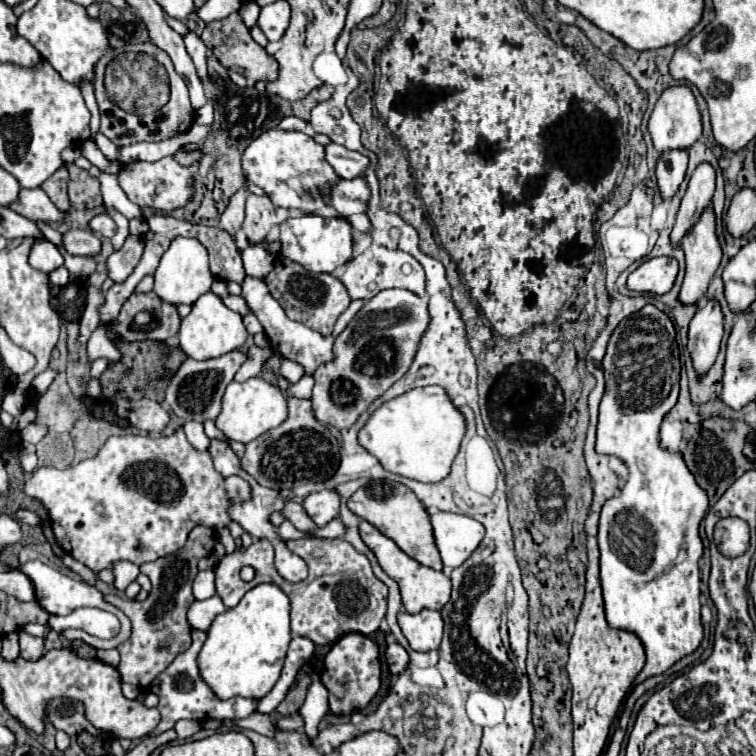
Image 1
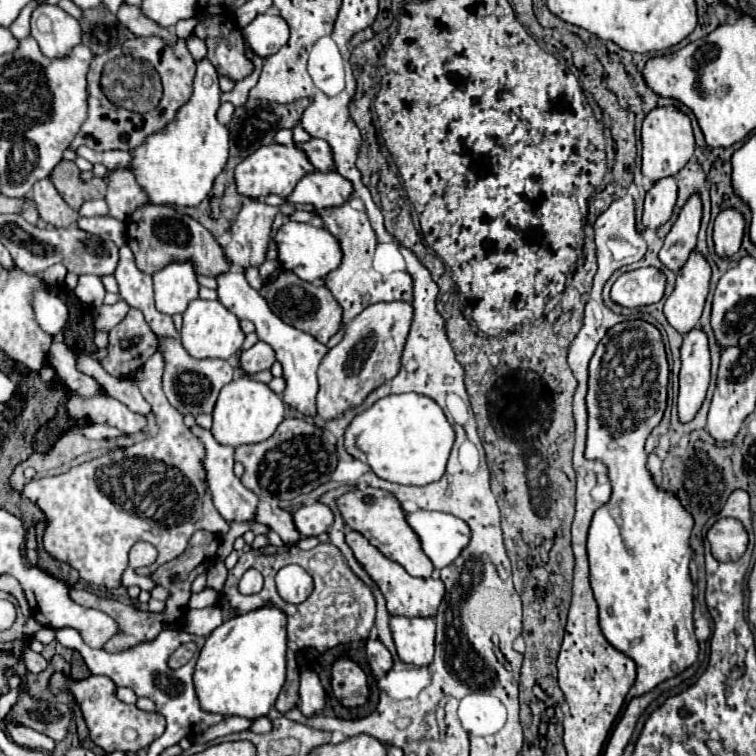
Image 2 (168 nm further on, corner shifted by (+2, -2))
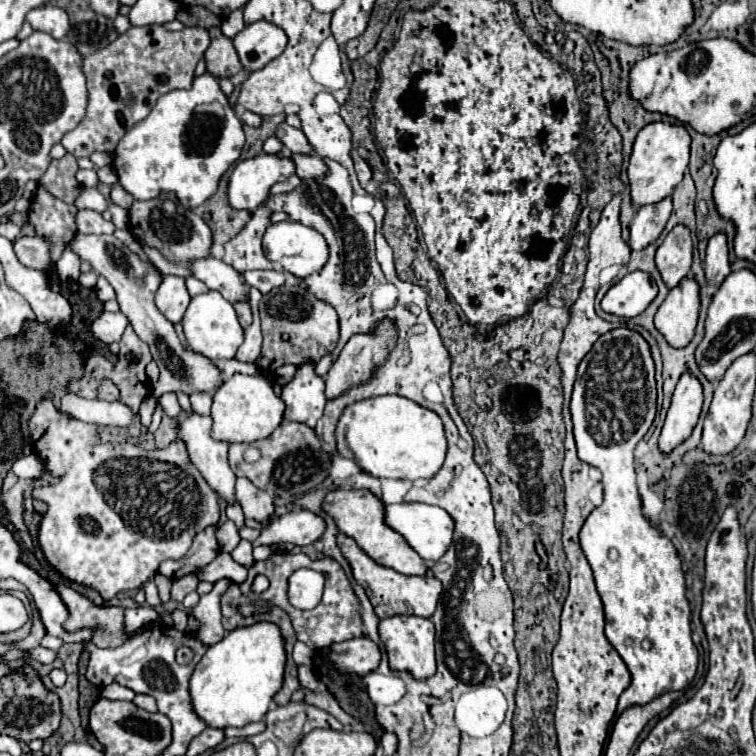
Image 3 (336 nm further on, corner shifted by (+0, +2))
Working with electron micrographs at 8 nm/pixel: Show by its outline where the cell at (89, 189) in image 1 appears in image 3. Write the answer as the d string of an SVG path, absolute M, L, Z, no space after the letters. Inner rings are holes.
M64 155L62 159L54 159L48 167L48 171L42 175L40 183L50 191L54 197L62 199L64 203L74 203L78 195L82 193L82 185L76 181L78 163L74 155Z

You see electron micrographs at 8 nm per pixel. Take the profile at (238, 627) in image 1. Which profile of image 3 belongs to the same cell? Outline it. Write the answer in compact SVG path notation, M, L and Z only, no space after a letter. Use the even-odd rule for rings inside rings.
M258 621L248 627L236 627L224 635L218 643L210 645L200 663L196 665L192 679L190 679L190 695L194 703L194 711L198 717L206 721L210 727L244 727L252 721L262 721L268 713L270 701L280 691L284 681L284 665L286 665L286 651L284 651L284 637L280 627L270 621Z

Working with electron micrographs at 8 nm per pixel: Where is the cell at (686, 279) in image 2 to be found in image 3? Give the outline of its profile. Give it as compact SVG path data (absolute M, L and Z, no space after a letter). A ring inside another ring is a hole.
M690 273L684 277L660 305L654 323L672 347L684 347L694 337L700 311L700 285Z

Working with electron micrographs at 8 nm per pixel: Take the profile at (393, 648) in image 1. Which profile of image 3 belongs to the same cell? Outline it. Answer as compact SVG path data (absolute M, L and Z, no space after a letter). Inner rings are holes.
M358 637L358 639L348 639L344 643L336 643L332 645L330 653L330 661L336 663L336 667L342 673L358 677L376 671L380 665L380 657L382 653L370 637Z

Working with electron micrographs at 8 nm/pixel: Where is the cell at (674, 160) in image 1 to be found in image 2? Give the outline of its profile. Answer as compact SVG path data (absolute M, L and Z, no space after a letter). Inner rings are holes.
M666 177L660 179L644 199L644 211L642 211L642 225L644 229L658 229L662 227L674 209L676 203L676 179Z

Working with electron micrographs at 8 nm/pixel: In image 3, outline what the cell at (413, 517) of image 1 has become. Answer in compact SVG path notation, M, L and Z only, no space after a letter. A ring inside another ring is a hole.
M334 489L326 495L322 503L324 511L330 513L342 533L348 537L356 539L356 543L362 547L366 555L370 555L376 563L384 567L392 567L398 573L404 575L426 575L428 573L428 563L408 545L408 541L388 527L386 523L386 513L384 513L384 503L380 497L376 497L368 489Z

